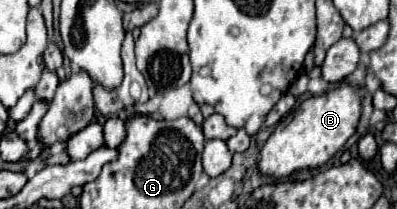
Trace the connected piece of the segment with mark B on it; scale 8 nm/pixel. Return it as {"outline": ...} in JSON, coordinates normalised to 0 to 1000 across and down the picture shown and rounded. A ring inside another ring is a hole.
{"outline":[[[861,397],[816,455],[776,464],[751,522],[736,531],[736,550],[695,598],[690,636],[655,713],[650,818],[695,856],[725,856],[741,818],[776,818],[816,789],[892,646],[907,531],[912,493],[902,426],[877,397]]]}

